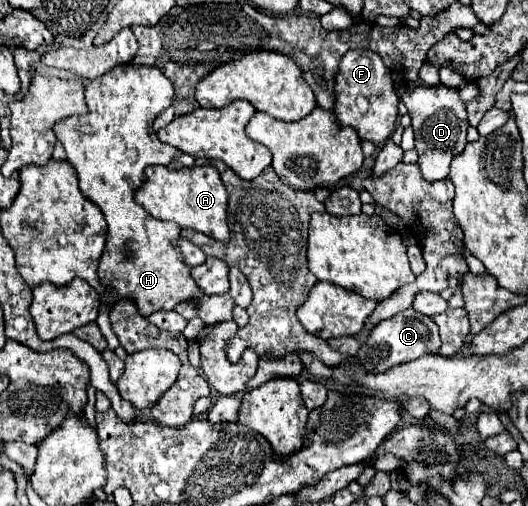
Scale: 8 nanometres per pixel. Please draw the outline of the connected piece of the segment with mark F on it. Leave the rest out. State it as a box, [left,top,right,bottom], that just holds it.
[335,50,399,144]

